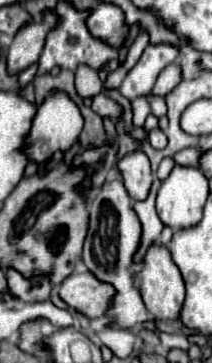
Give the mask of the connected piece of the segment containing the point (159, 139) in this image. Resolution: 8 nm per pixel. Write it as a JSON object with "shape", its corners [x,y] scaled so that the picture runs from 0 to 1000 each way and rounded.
{"shape":[[[750,350],[693,361],[693,383],[703,383],[712,405],[731,405],[731,410],[769,410],[788,399],[788,377],[778,377],[778,366]]]}

